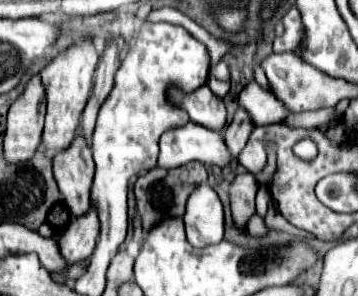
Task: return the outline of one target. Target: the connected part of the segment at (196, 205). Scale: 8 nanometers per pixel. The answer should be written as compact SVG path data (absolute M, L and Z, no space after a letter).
M199 185L187 201L185 211L187 241L201 249L223 241L223 205L217 193L207 185Z

